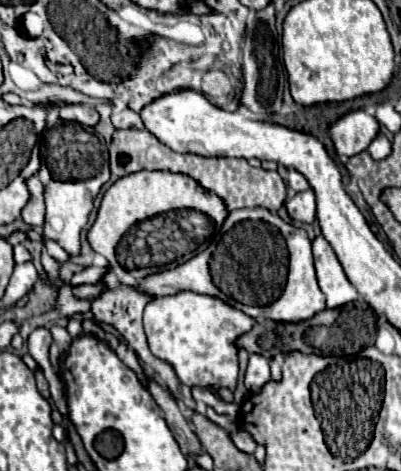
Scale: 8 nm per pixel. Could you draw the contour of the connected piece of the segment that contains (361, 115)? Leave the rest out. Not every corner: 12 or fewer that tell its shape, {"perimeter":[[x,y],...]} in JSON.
{"perimeter":[[365,110],[329,126],[339,156],[359,154],[379,132]]}

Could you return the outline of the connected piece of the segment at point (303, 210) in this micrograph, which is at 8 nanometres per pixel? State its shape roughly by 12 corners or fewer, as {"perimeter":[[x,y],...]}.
{"perimeter":[[313,190],[295,194],[285,204],[289,216],[303,224],[315,220]]}

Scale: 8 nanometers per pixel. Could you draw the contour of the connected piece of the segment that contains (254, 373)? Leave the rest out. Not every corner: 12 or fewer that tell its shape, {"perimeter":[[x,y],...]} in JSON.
{"perimeter":[[251,354],[245,386],[259,392],[271,380],[267,358]]}

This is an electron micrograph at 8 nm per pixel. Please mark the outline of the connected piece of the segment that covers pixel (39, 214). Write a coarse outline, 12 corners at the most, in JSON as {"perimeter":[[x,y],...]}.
{"perimeter":[[39,176],[27,180],[31,200],[21,218],[31,228],[45,224],[45,188]]}

